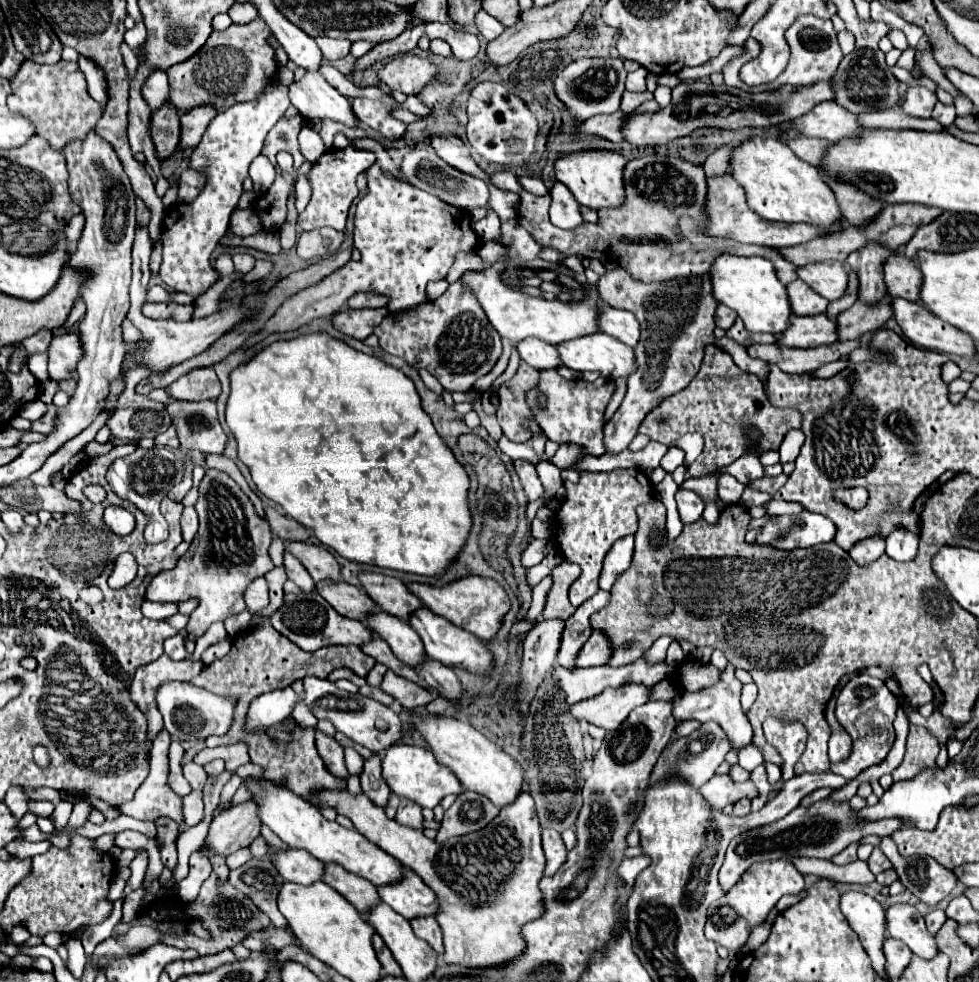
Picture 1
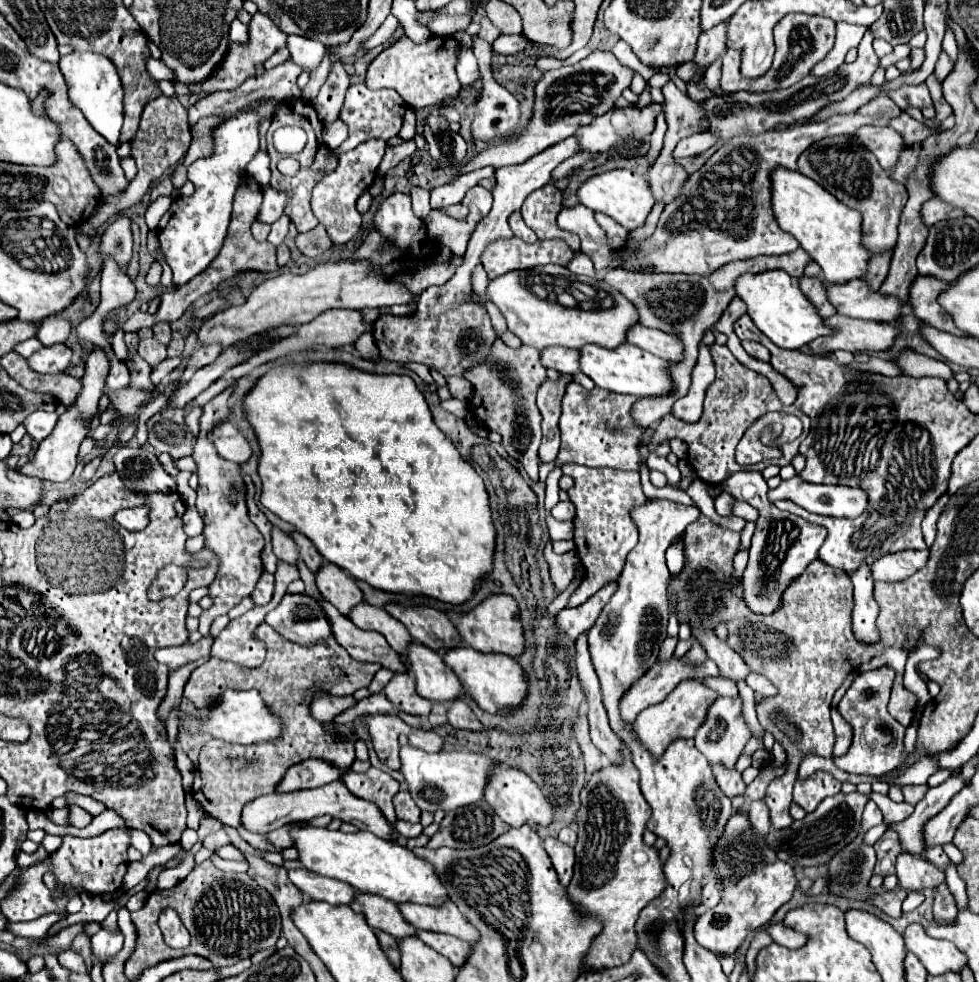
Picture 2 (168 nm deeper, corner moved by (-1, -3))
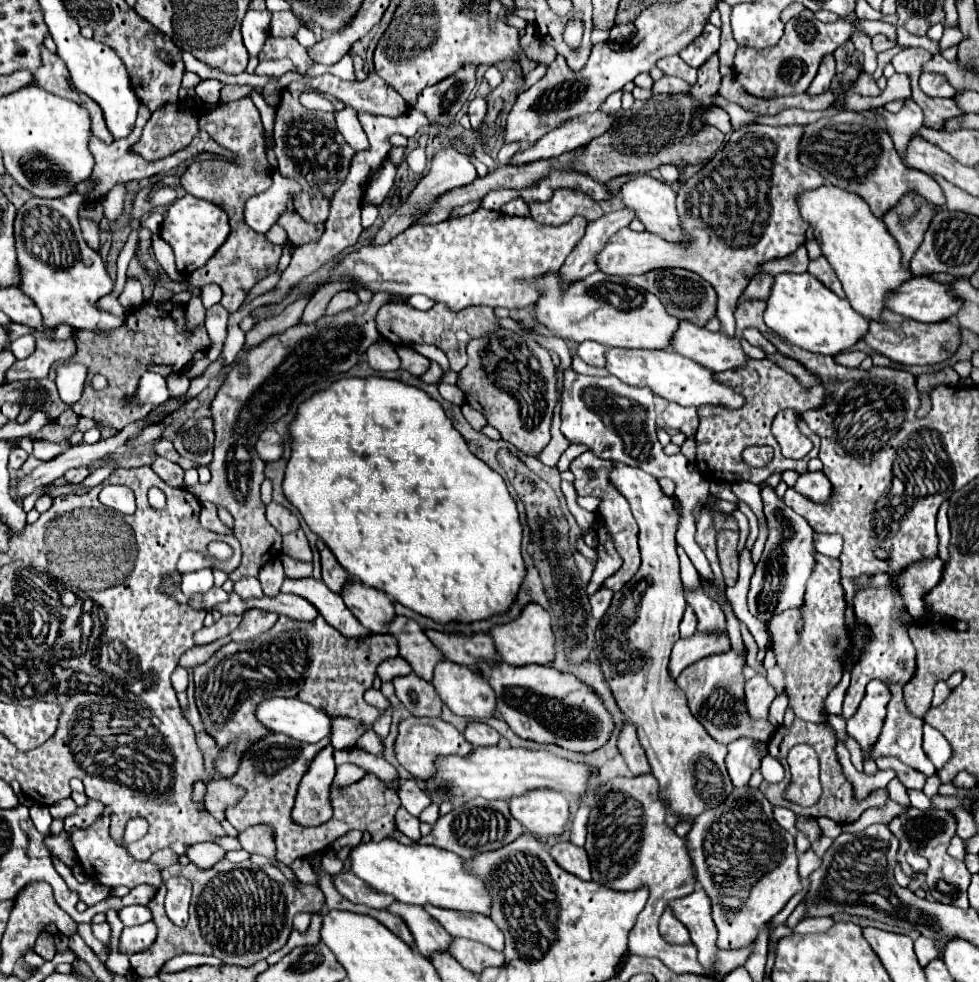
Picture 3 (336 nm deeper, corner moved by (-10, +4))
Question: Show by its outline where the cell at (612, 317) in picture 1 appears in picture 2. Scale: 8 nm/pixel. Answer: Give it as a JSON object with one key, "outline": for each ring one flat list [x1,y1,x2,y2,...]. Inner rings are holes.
{"outline":[[641,323,631,327,631,331,627,331,627,341,665,361,679,361,683,349,683,345,675,335,667,335,659,329,647,329]]}

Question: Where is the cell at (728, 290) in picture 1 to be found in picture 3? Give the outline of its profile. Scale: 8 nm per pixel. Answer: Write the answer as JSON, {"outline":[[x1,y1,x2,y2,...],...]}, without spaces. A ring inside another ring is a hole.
{"outline":[[808,272,778,274,774,278,764,322,788,342,826,356,836,356,864,340,870,324,868,318,852,310,846,298,838,298,832,290,824,288,824,284,820,284,820,280,816,280]]}

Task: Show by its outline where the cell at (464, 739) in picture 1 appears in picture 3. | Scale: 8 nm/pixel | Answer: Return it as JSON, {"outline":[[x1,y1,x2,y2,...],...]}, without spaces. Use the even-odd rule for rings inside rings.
{"outline":[[532,790,508,804,512,816,536,838,562,836,570,822,570,802,554,790]]}

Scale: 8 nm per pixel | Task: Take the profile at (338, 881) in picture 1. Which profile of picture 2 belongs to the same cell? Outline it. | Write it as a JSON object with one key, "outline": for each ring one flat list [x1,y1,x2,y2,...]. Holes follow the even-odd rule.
{"outline":[[355,895,355,903,361,907,361,913,365,915,369,927,381,929,385,933,391,933,397,939,403,939,405,935,415,935,415,927,407,925,407,921,401,917,395,903,387,899,379,899,379,895]]}

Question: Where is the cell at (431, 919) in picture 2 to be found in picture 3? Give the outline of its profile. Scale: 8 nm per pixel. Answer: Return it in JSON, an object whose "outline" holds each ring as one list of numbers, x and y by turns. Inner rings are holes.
{"outline":[[424,906,424,910,432,918,436,918,452,936,482,942,496,952,504,950,504,934,488,916,444,910,444,908,432,908,432,906]]}

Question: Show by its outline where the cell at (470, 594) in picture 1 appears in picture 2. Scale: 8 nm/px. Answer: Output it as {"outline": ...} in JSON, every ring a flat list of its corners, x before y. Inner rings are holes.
{"outline":[[487,595,477,607,467,613,447,611,451,623,459,631,463,643,483,653,505,653,509,657,517,657,523,653,523,629,519,623,519,607,511,595]]}

